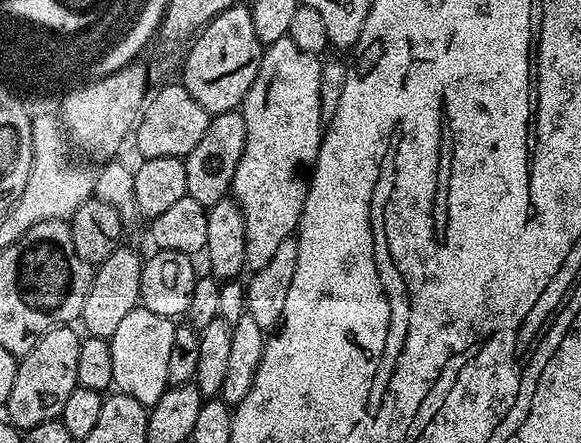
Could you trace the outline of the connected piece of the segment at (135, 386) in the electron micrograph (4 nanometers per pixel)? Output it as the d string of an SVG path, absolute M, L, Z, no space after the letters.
M141 304L121 320L117 332L109 339L113 352L113 386L118 393L133 396L133 400L148 408L157 404L169 387L166 377L175 327L172 319L157 316L157 312L149 312Z

